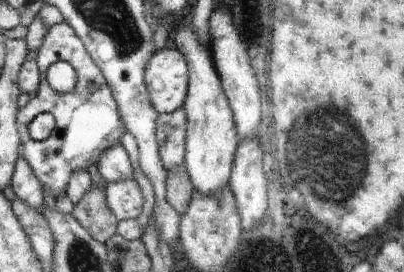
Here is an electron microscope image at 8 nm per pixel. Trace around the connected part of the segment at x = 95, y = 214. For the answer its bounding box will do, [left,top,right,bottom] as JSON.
[71,183,119,244]

